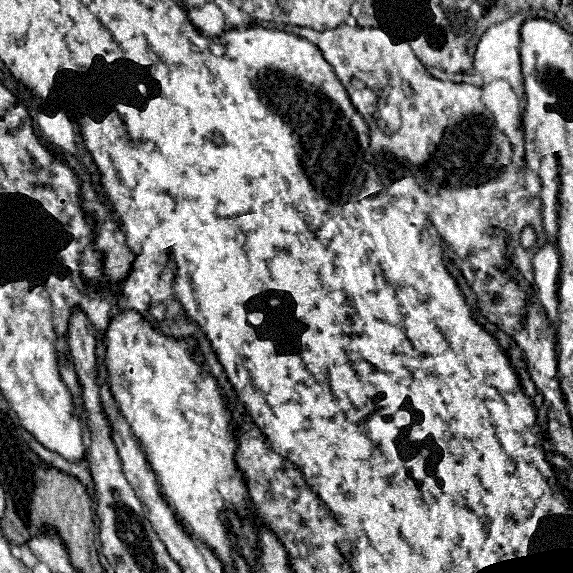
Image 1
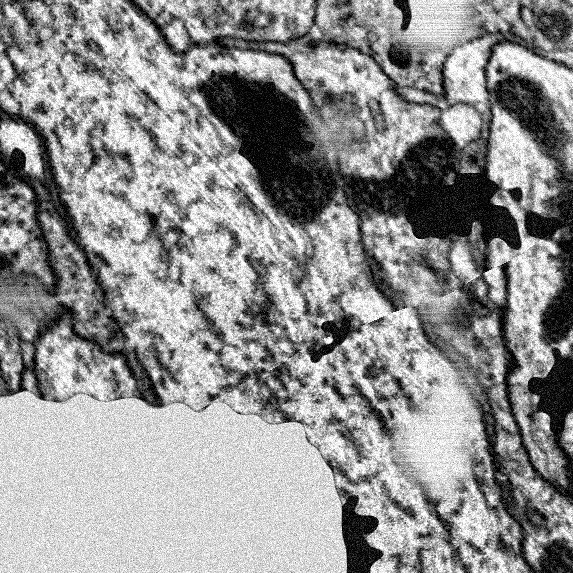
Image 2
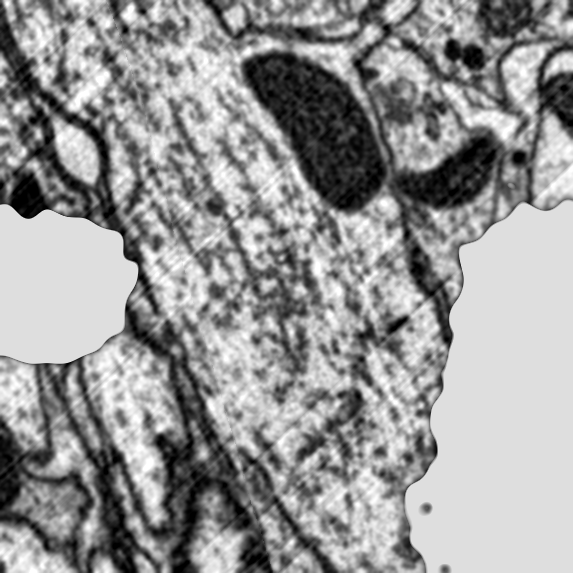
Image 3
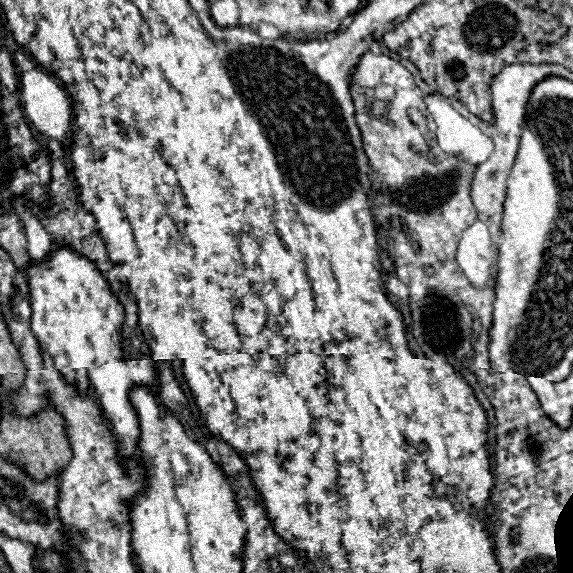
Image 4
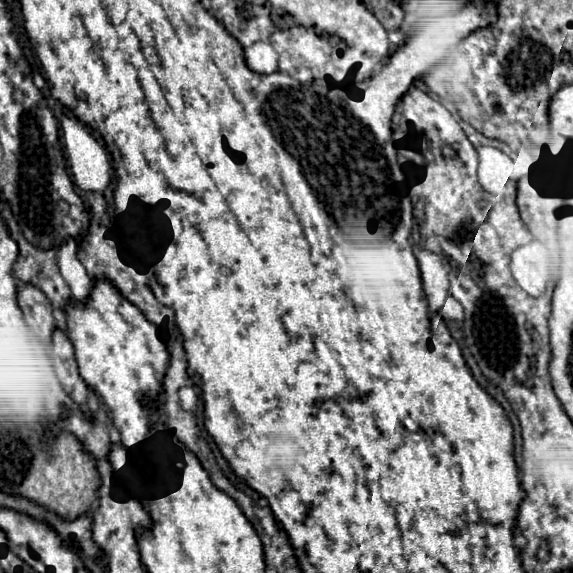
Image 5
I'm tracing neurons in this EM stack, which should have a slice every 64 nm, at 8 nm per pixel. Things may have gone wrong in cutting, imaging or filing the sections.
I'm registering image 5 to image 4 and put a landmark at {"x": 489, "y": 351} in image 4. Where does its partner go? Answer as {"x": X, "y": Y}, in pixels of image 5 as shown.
{"x": 546, "y": 366}

